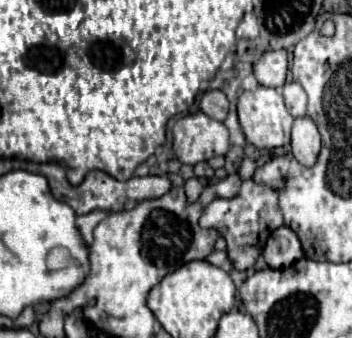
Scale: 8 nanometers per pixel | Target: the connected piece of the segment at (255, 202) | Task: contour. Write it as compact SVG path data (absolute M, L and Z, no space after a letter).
M244 180L242 188L236 198L232 200L214 200L210 202L200 216L202 228L216 228L228 242L228 256L236 270L248 270L256 264L256 258L262 254L264 242L270 236L270 232L278 226L282 226L282 214L278 208L276 192L264 184L256 184L254 180Z

